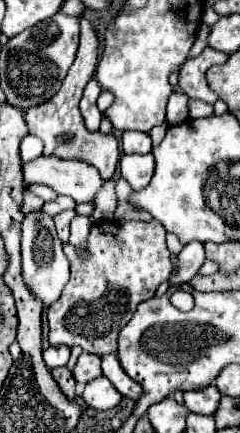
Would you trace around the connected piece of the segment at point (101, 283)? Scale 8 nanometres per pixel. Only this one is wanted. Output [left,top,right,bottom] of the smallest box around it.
[48,220,172,356]

